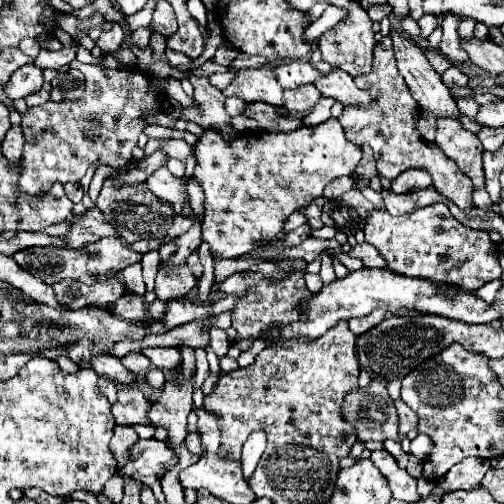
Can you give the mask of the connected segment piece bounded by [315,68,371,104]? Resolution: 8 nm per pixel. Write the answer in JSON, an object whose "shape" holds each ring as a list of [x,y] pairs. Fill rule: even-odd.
{"shape":[[[331,68],[329,72],[321,74],[315,86],[329,98],[335,98],[343,104],[357,104],[357,102],[371,102],[371,98],[359,90],[353,82],[353,78],[341,70],[341,68]]]}

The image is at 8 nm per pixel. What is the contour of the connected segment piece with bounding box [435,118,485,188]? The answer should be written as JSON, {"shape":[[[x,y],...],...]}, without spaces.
{"shape":[[[445,118],[445,122],[437,122],[435,144],[457,162],[475,188],[485,188],[485,172],[481,162],[483,146],[477,134],[467,132],[459,120]]]}

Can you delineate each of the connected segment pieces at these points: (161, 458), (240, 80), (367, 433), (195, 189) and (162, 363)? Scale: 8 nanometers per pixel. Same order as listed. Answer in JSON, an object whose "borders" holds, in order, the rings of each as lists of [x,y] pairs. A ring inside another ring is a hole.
{"borders":[[[[139,440],[131,446],[131,458],[129,462],[117,470],[117,476],[123,480],[135,480],[135,482],[159,482],[157,474],[161,474],[161,464],[167,464],[173,468],[177,464],[177,456],[165,442],[161,440]]],[[[267,66],[255,70],[239,70],[235,82],[231,82],[223,94],[237,96],[243,102],[267,102],[273,106],[283,104],[283,88],[279,86],[275,74],[267,70]]],[[[375,378],[367,388],[351,390],[341,408],[345,422],[353,424],[357,440],[399,440],[399,416],[387,386]]],[[[189,178],[189,204],[197,214],[197,220],[203,220],[203,190],[193,182],[193,178]]],[[[147,348],[143,354],[151,360],[155,368],[173,372],[181,366],[181,350],[179,348]]]]}

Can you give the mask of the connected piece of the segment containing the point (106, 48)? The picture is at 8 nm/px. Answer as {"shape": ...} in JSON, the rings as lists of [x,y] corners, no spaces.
{"shape":[[[111,22],[111,30],[103,32],[97,40],[97,46],[107,54],[107,52],[113,52],[113,50],[119,50],[121,48],[121,40],[123,40],[123,28],[119,22]]]}

